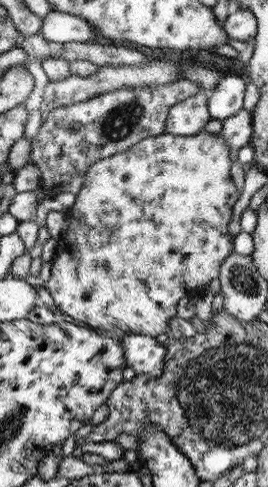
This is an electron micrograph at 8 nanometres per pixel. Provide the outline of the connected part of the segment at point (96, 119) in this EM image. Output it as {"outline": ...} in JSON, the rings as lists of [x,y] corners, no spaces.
{"outline":[[[189,80],[135,88],[121,86],[87,101],[52,110],[44,116],[38,133],[31,141],[29,161],[41,171],[40,186],[45,197],[81,192],[87,173],[95,163],[123,153],[147,137],[165,134],[171,107],[199,91],[199,85]]]}

